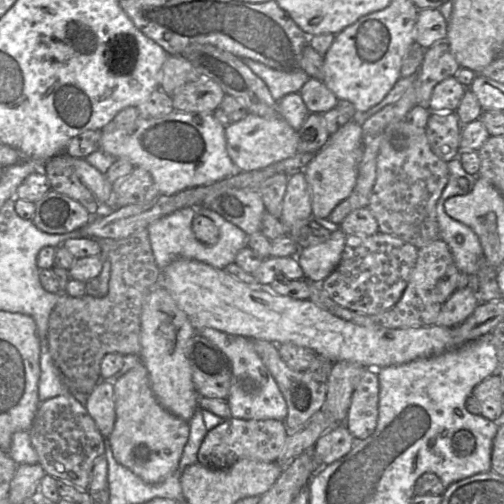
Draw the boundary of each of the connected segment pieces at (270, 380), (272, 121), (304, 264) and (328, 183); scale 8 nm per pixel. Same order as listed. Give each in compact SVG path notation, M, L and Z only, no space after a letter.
M214 328L196 329L197 334L215 344L228 358L231 364L232 379L227 397L231 416L245 420L274 419L284 421L287 406L278 385L254 349L253 340L228 334Z
M247 113L241 120L225 127L227 152L236 170L261 170L294 156L297 152L298 134L281 116L261 117Z
M341 228L332 231L329 239L323 243L300 248L297 253L297 260L304 272L304 278L308 281L321 283L337 267L345 246L346 235Z
M349 120L330 135L327 143L313 156L304 168L308 183L312 216L327 218L332 210L352 192L362 157L362 127Z

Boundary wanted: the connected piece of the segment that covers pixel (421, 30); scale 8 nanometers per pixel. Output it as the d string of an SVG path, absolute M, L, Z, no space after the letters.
M427 8L418 11L415 42L427 49L439 41L446 40L448 23L439 9Z

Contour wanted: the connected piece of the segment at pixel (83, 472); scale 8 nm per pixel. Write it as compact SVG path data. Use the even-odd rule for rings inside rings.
M73 393L40 403L28 433L38 463L47 475L87 491L93 465L97 458L103 456L105 444L86 407L74 398Z

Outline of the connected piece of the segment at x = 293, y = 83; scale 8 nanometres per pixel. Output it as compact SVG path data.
M242 59L244 63L267 85L272 97L279 101L289 93L299 92L310 78L302 69L285 72L268 67L252 59Z

